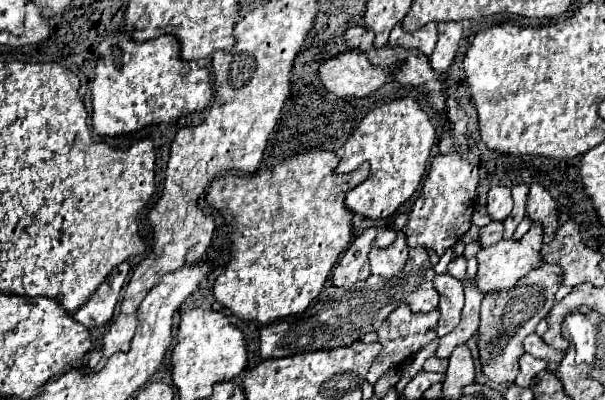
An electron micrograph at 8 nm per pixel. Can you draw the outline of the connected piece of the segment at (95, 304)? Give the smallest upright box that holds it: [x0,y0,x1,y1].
[73,263,129,327]

